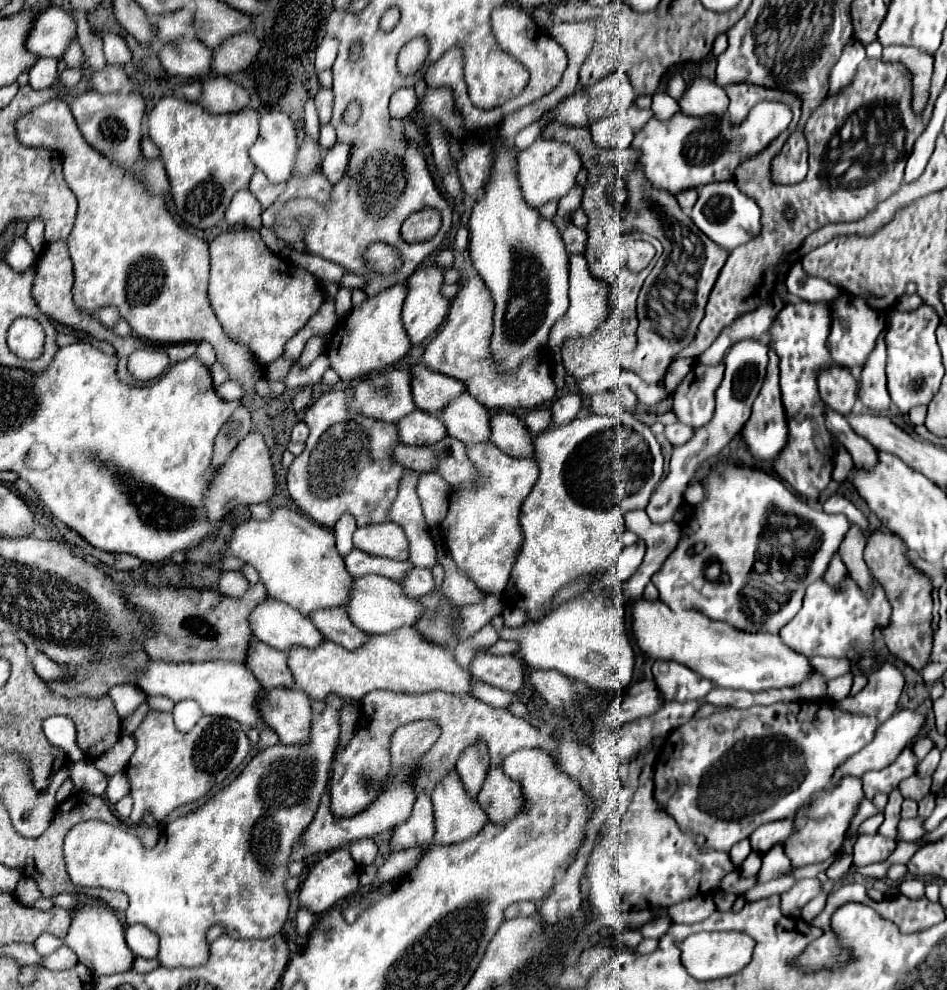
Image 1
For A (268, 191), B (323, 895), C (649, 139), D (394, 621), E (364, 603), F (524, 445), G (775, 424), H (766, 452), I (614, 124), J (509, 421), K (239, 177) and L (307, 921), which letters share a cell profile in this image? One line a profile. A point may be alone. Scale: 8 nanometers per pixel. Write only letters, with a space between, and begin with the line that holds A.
A
B
C
D E
F J
G H
I
K
L

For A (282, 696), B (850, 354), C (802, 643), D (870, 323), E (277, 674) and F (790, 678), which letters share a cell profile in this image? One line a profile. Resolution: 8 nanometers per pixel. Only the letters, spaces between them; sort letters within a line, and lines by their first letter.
A
B D
C
E
F

